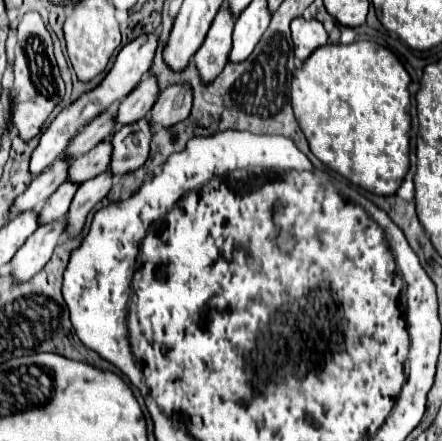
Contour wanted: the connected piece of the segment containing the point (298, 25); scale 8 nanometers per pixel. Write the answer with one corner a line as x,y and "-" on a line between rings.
296,17
290,25
292,29
292,41
294,41
294,53
300,61
308,59
314,49
328,43
328,33
324,31
322,23
318,19
304,19

